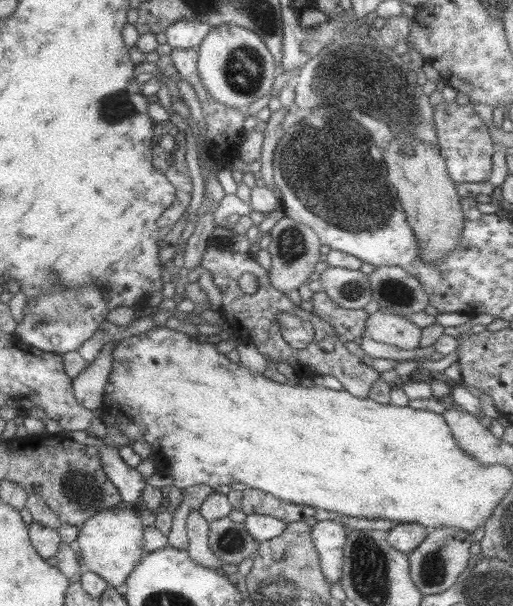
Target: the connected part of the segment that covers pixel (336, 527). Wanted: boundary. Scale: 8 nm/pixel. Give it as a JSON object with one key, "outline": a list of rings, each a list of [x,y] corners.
{"outline":[[[338,520],[318,521],[311,527],[311,536],[319,555],[321,572],[328,583],[342,581],[343,547],[348,530]]]}

